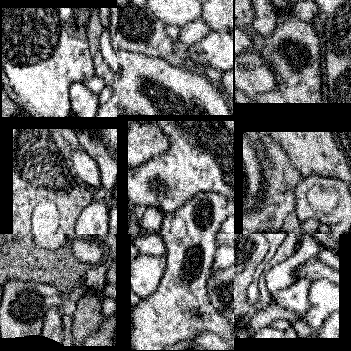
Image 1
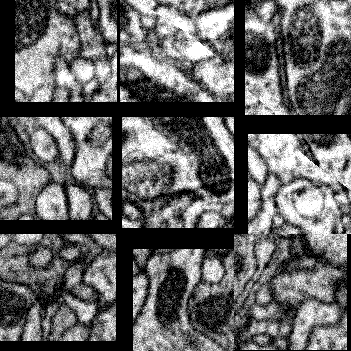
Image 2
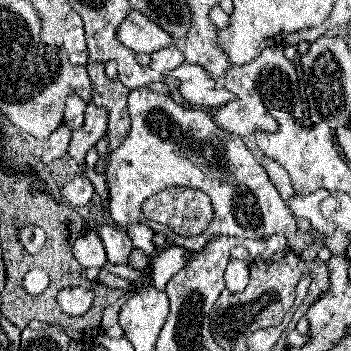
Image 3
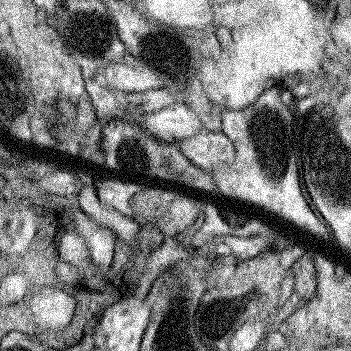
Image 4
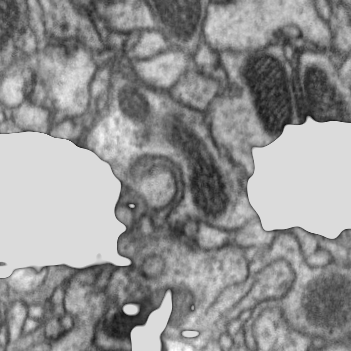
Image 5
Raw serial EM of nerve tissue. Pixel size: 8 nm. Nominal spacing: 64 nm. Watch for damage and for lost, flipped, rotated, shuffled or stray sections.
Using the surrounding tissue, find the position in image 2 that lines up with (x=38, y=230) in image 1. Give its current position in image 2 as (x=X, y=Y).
(x=1, y=210)

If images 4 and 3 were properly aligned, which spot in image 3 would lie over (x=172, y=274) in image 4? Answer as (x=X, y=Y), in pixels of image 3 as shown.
(x=186, y=276)

